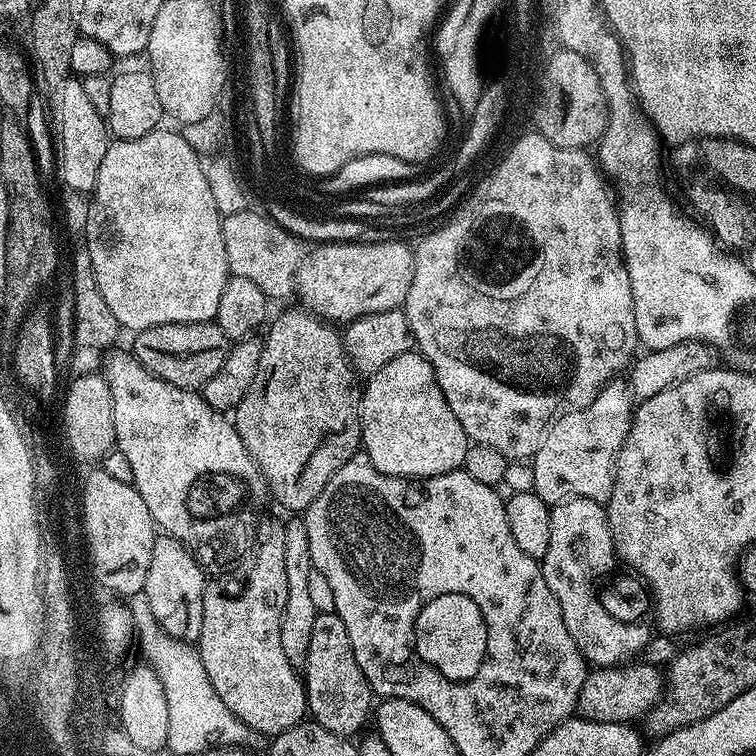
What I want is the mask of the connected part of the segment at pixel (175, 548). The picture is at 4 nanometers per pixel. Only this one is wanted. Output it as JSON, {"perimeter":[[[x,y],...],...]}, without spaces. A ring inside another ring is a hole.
{"perimeter":[[[167,534],[157,535],[150,558],[150,570],[144,583],[144,593],[150,602],[151,613],[172,637],[193,643],[202,628],[202,598],[206,575],[191,549]]]}

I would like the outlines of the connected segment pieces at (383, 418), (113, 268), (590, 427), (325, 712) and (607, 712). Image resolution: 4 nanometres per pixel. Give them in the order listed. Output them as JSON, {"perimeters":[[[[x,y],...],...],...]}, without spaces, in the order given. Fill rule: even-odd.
{"perimeters":[[[[416,350],[398,354],[398,358],[386,362],[382,370],[367,377],[360,393],[360,438],[363,451],[370,462],[382,470],[382,474],[409,478],[441,476],[463,469],[470,447],[468,435],[462,430],[462,422],[454,418],[454,410],[450,410],[430,362]]],[[[161,126],[155,132],[146,134],[142,138],[116,140],[109,143],[106,158],[102,158],[102,166],[98,166],[96,187],[90,193],[88,221],[82,237],[83,243],[88,245],[96,285],[98,290],[102,290],[102,298],[106,298],[106,306],[110,306],[114,318],[118,318],[121,329],[132,328],[133,333],[146,330],[150,326],[162,326],[163,324],[207,324],[215,321],[218,314],[218,298],[222,298],[222,290],[230,275],[226,262],[226,248],[222,242],[222,215],[218,206],[214,204],[205,165],[202,160],[200,162],[201,157],[196,148],[175,130],[167,132],[166,128]]],[[[610,382],[585,408],[565,410],[548,425],[536,455],[531,457],[531,487],[549,506],[572,496],[607,501],[612,493],[616,455],[630,426],[634,400],[627,383]]],[[[335,611],[318,612],[314,618],[312,637],[310,637],[310,654],[306,654],[302,679],[308,693],[308,712],[315,723],[345,738],[355,737],[355,732],[367,720],[369,723],[374,712],[374,693],[358,666],[358,658],[354,658],[354,650],[350,646],[350,634],[346,634],[346,625],[342,622],[342,618],[338,618]]],[[[625,662],[611,668],[593,667],[582,682],[576,712],[594,722],[632,724],[636,720],[643,721],[662,695],[662,676],[658,673],[656,666],[643,662]]]]}

